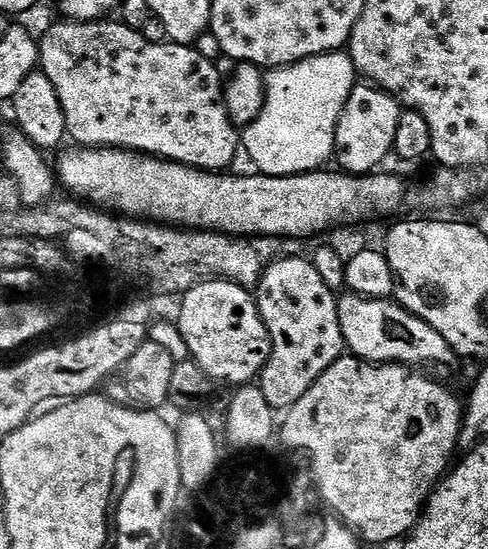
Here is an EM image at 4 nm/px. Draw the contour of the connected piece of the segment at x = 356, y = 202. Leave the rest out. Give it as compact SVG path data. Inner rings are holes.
M74 146L71 147L71 152L63 151L61 155L62 157L59 158L58 164L56 160L56 180L59 185L62 184L64 187L67 188L65 190L71 197L77 198L79 201L82 202L89 202L91 205L97 206L99 209L102 210L109 210L111 213L114 214L121 214L123 217L126 218L141 218L143 221L146 222L157 222L159 225L162 226L174 226L170 224L179 224L177 227L182 230L201 230L204 232L224 232L227 236L277 236L279 238L303 238L302 236L314 236L317 232L324 232L324 234L329 233L331 230L339 227L339 226L349 226L349 225L359 225L363 221L377 221L379 218L386 218L382 216L390 216L393 212L403 211L404 202L405 202L405 194L408 189L407 182L401 180L398 176L389 176L386 173L386 170L378 170L375 171L373 174L367 174L365 176L356 176L353 174L347 174L341 170L333 170L334 172L326 172L327 170L319 170L317 172L304 172L301 176L264 176L261 174L253 174L254 176L226 176L230 174L223 174L221 171L218 170L203 170L201 168L189 168L186 164L176 164L173 160L163 160L156 156L147 156L141 152L131 152L124 148L112 148L109 146Z

